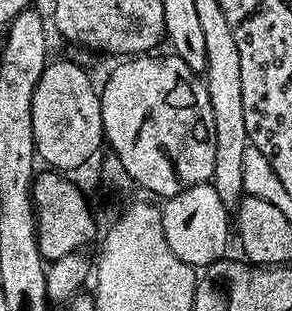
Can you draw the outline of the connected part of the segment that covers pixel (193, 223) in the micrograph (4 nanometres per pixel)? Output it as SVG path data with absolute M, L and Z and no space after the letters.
M211 184L192 186L179 192L173 198L164 199L160 212L163 236L167 240L171 252L175 252L175 256L179 256L179 260L183 260L194 268L204 268L210 266L212 262L220 262L222 258L226 257L228 250L225 249L229 246L229 238L231 242L231 214L223 204L223 200L219 200L219 192L215 192L215 188Z

